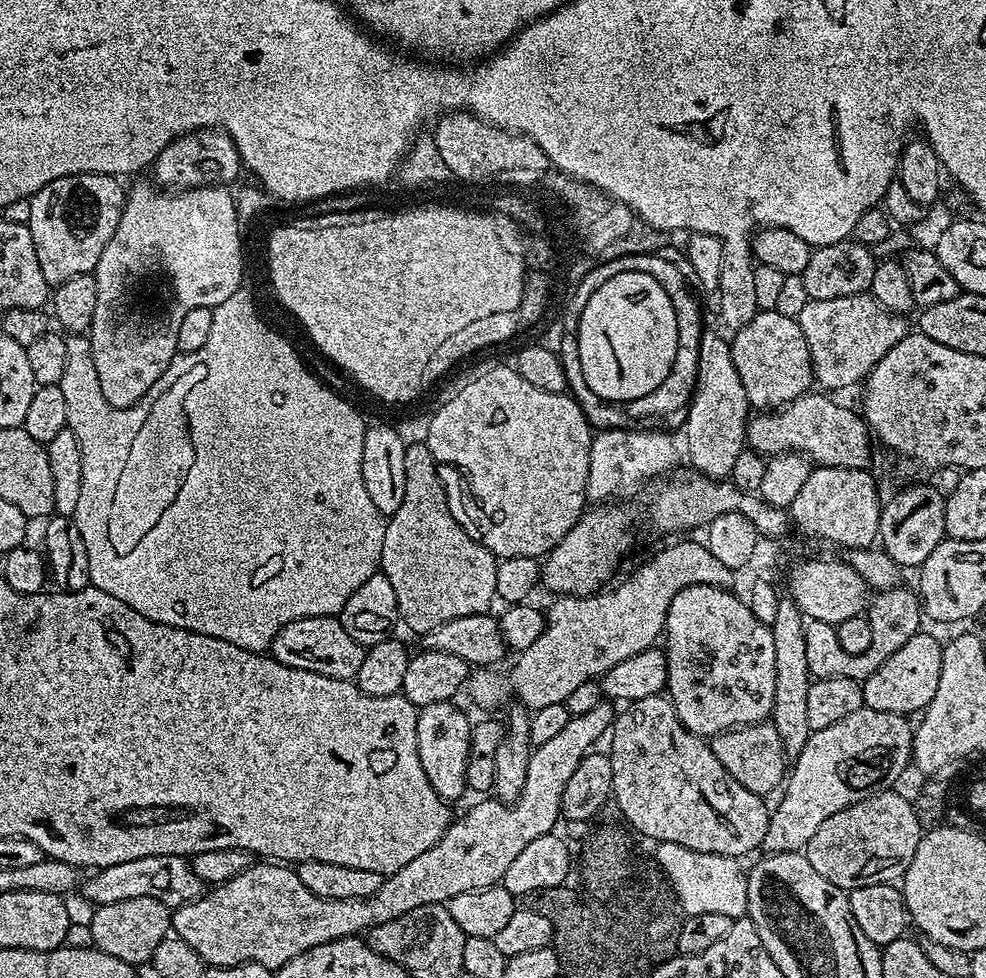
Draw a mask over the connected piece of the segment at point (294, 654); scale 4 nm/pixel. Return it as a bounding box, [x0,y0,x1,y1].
[270,616,365,681]

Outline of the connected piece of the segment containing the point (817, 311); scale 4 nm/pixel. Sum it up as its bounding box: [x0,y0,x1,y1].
[798,294,910,390]

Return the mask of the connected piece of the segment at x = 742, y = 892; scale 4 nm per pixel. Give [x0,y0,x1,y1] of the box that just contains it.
[654,842,748,918]

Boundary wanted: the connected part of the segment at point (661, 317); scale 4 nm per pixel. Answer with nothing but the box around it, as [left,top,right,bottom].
[578,273,677,402]

